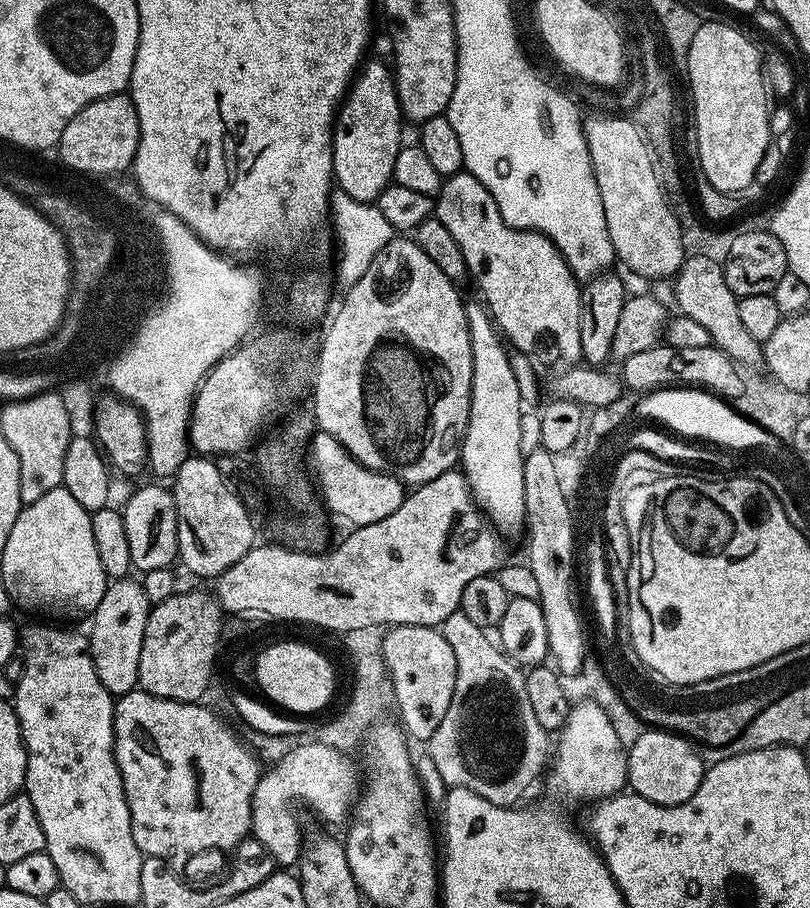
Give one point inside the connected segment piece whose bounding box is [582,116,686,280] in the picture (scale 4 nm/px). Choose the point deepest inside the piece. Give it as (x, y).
(646, 236)

